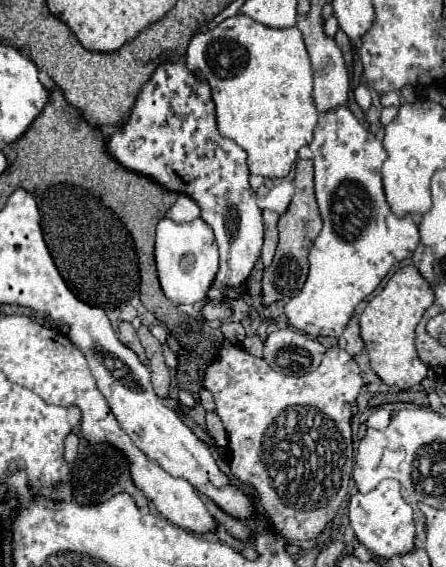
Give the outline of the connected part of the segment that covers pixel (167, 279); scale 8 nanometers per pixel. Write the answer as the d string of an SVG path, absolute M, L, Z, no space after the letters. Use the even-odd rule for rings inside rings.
M169 217L161 219L157 223L155 261L161 289L167 299L173 303L205 301L209 285L213 283L213 277L219 269L219 251L211 227L199 217L189 223L175 223Z

